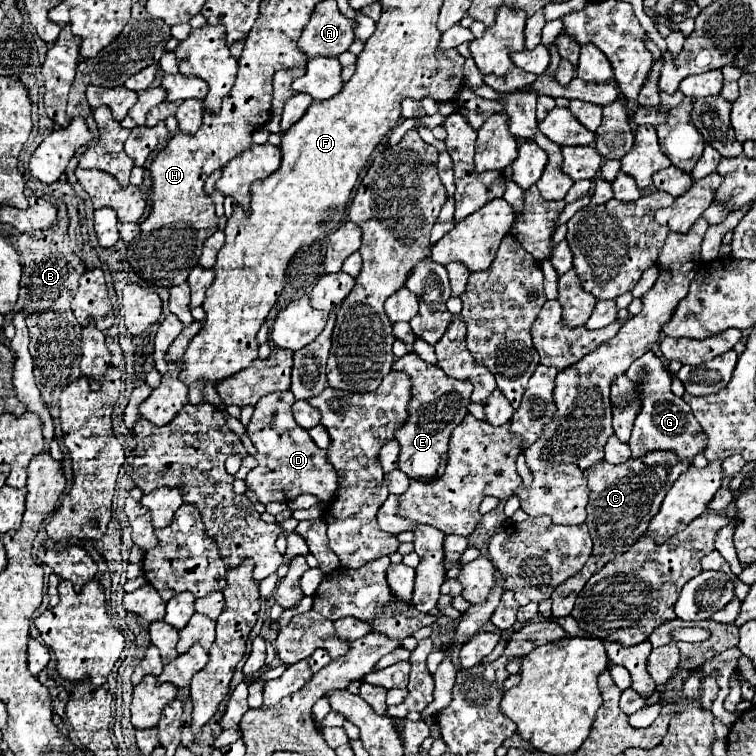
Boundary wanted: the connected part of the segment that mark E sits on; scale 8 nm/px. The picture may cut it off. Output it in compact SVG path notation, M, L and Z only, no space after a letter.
M406 353L396 359L392 371L408 373L412 383L412 397L408 405L408 419L396 431L396 441L400 443L400 469L420 481L428 481L436 475L442 475L446 463L446 449L452 429L466 417L470 403L470 381L458 381L448 377L438 365L424 363L416 353Z

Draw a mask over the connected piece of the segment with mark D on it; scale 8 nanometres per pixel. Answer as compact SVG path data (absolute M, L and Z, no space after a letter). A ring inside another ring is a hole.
M276 391L264 395L254 409L254 415L246 427L246 433L256 447L258 465L246 475L244 483L258 495L260 503L292 501L302 493L316 495L322 503L328 503L336 489L336 469L330 465L326 451L320 449L306 429L302 429L292 417L294 395L290 391Z

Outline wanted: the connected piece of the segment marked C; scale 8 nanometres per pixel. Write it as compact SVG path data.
M654 451L638 459L630 457L630 461L624 461L618 465L610 465L608 461L602 459L590 469L586 469L586 481L590 487L586 525L594 541L594 551L590 555L590 561L586 561L586 565L582 567L578 575L570 577L570 581L564 581L558 589L554 589L552 593L552 615L554 617L570 615L574 609L574 601L578 593L582 591L582 587L586 585L586 581L590 579L590 575L602 569L614 557L628 551L642 537L650 519L654 517L654 513L658 513L658 507L664 495L668 493L672 483L678 479L678 475L688 471L688 467L690 465L678 459L676 453Z

